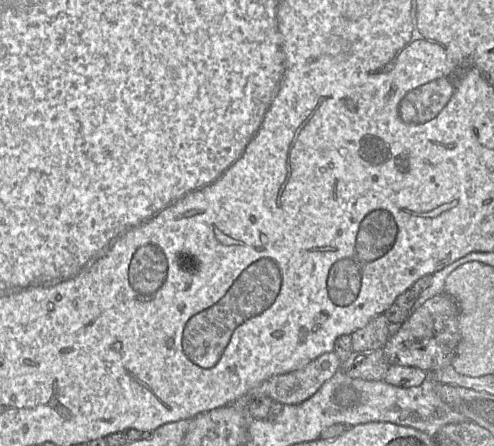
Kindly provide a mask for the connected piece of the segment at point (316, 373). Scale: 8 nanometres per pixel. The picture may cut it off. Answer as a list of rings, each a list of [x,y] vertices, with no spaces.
[[[335,352],[324,353],[302,369],[269,378],[227,406],[247,407],[252,399],[261,396],[283,405],[298,405],[331,379],[340,370],[340,364],[341,360]]]

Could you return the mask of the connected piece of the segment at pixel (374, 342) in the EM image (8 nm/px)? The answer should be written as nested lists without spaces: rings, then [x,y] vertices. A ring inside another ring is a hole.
[[[381,314],[373,318],[365,327],[351,334],[352,351],[366,352],[383,348],[389,335],[389,321]]]

